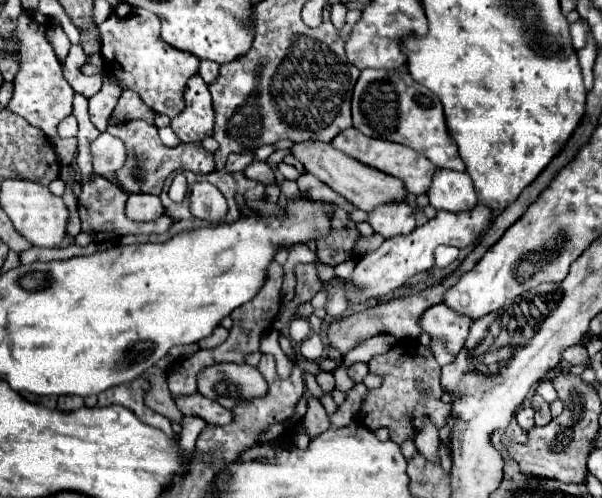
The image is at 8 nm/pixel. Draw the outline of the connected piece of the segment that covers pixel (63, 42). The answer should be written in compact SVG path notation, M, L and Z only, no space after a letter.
M51 24L51 30L47 30L47 38L49 38L49 42L51 42L51 46L53 46L57 58L59 58L61 62L65 62L71 44L69 44L69 38L67 38L67 34L63 32L63 28L61 28L59 24Z

